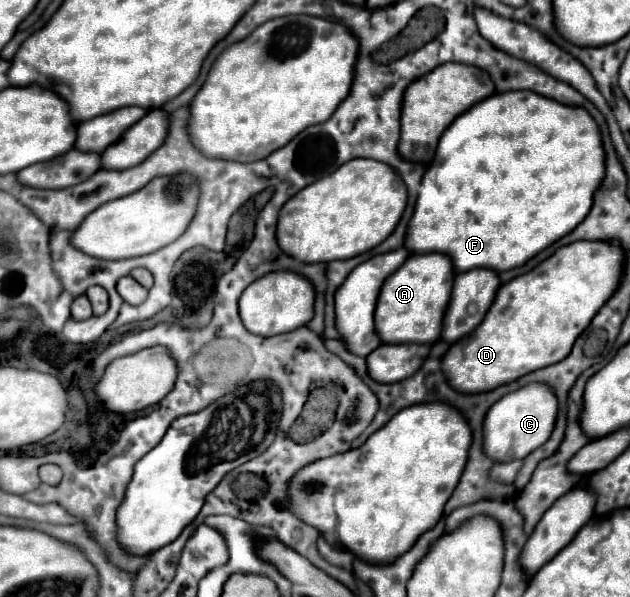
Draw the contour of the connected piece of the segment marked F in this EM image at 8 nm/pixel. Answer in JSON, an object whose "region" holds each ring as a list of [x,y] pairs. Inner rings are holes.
{"region":[[[536,92],[494,94],[486,100],[482,100],[480,104],[474,104],[474,108],[466,110],[462,116],[458,116],[442,134],[442,138],[438,142],[436,156],[430,162],[430,166],[422,178],[422,186],[420,186],[420,194],[418,194],[418,202],[416,202],[416,212],[412,216],[404,246],[414,254],[444,252],[454,260],[456,272],[466,272],[472,268],[490,268],[496,272],[504,272],[504,270],[524,266],[538,252],[542,252],[544,248],[554,244],[558,238],[566,236],[568,232],[572,232],[576,228],[576,224],[588,216],[588,212],[594,204],[594,192],[598,190],[598,184],[602,184],[602,180],[606,176],[604,160],[606,160],[606,152],[602,146],[600,128],[584,108],[570,108],[566,104],[558,104],[556,100],[546,100],[546,96],[538,96]]]}

